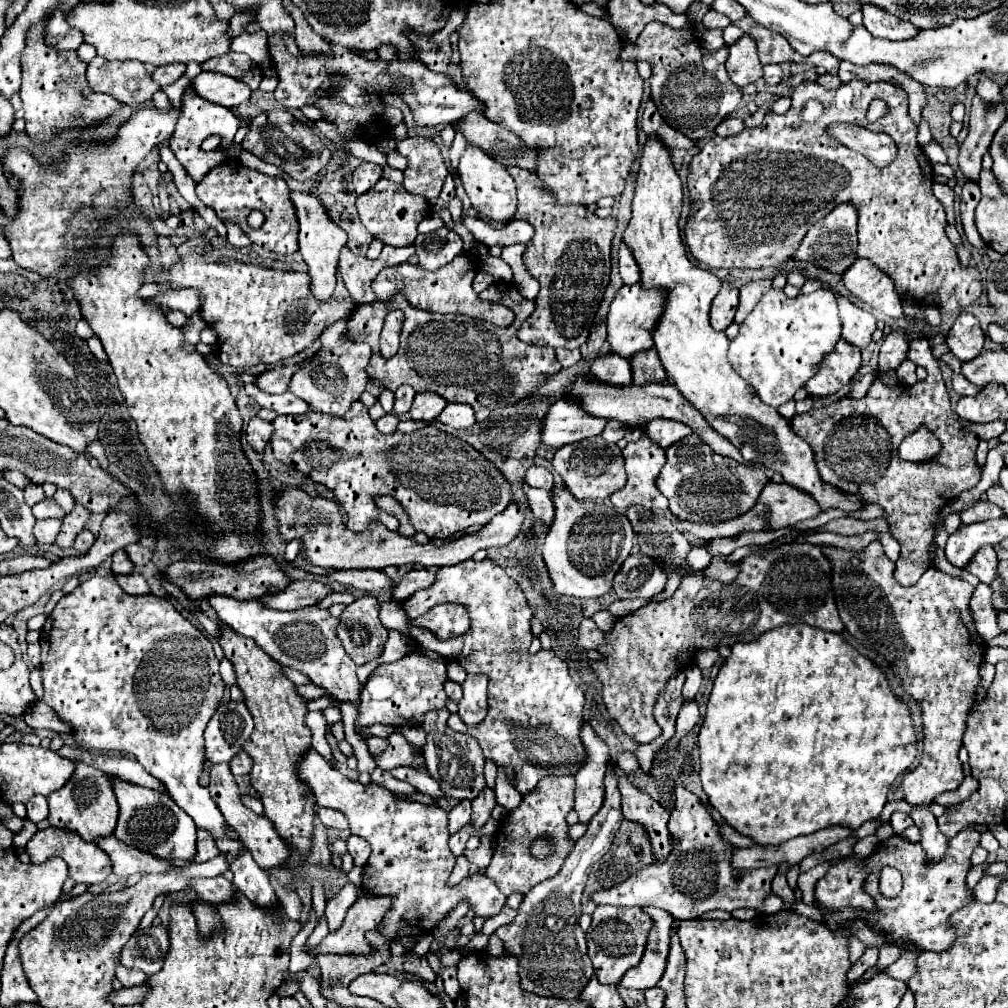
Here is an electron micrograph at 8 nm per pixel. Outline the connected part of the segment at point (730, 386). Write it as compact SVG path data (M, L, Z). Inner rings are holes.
M649 136L637 174L633 218L623 232L623 242L631 248L633 258L641 268L641 286L645 286L645 290L657 288L665 292L665 304L653 330L653 342L667 376L703 414L713 430L729 438L739 448L757 450L757 460L749 462L783 474L785 482L809 492L823 510L841 508L853 512L863 508L857 496L843 494L837 488L823 484L811 446L789 428L789 422L775 408L761 402L755 390L751 390L749 384L733 372L727 360L729 340L725 332L713 330L709 322L709 308L721 288L721 280L689 262L679 232L681 206L683 190L671 162L671 154L655 136Z

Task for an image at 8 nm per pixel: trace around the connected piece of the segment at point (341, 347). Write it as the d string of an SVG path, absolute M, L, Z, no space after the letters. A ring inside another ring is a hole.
M339 320L331 324L321 334L323 346L319 356L311 364L307 364L303 370L293 374L289 384L289 392L303 398L311 406L311 410L331 414L331 416L343 416L351 408L351 404L359 400L369 380L365 368L369 366L371 346L363 342L351 342L345 334L345 328L347 328L347 320Z

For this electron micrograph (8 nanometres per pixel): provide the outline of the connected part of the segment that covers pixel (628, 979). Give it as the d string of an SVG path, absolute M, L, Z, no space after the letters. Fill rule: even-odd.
M643 908L655 922L655 926L649 932L649 942L645 948L645 954L639 962L639 966L631 968L625 978L619 982L621 988L637 988L647 990L657 986L659 978L663 976L665 962L667 962L667 950L669 950L669 934L673 930L673 918L665 910L659 908Z

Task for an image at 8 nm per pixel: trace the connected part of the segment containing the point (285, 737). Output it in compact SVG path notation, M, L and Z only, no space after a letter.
M221 624L219 644L237 672L237 686L245 694L245 704L255 720L255 730L245 742L243 750L253 758L251 786L261 794L265 806L265 816L275 824L279 836L285 838L289 846L299 848L301 854L311 850L313 818L315 818L315 800L307 786L297 778L297 762L301 754L311 748L311 730L305 726L307 700L301 698L293 682L281 674L281 666L251 638L243 638Z

